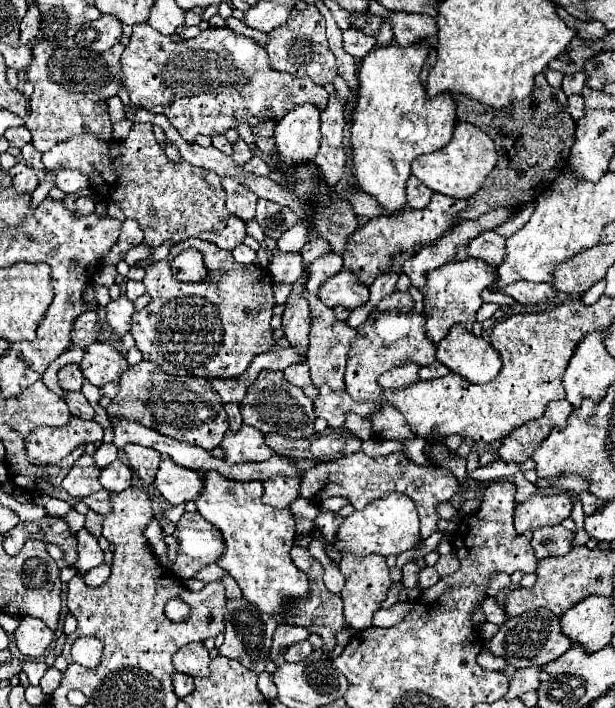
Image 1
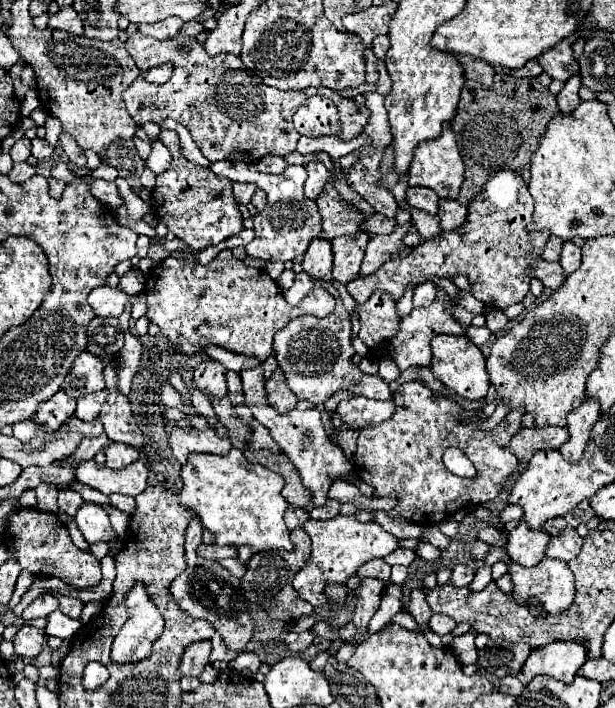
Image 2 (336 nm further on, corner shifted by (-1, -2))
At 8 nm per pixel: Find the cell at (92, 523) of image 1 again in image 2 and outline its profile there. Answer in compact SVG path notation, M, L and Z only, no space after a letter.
M61 489L59 491L59 511L67 513L69 517L73 517L77 513L77 509L81 507L81 503L85 503L85 501L81 499L79 493L75 493L71 489Z

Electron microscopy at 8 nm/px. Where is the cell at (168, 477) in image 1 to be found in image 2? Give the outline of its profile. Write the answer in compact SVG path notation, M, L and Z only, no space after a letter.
M139 457L139 461L131 463L125 469L109 469L105 465L97 465L93 459L85 461L81 465L75 467L75 479L105 493L121 493L121 495L129 495L135 497L145 489L149 477L149 459L147 457Z

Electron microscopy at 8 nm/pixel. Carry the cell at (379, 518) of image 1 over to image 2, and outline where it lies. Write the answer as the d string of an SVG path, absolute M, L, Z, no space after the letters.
M337 515L337 519L331 521L309 519L303 529L311 537L311 561L301 569L301 573L295 575L295 591L314 607L327 604L328 599L323 592L327 583L345 583L347 577L355 575L363 563L375 557L385 557L399 545L399 539L375 521L359 523L353 515Z

